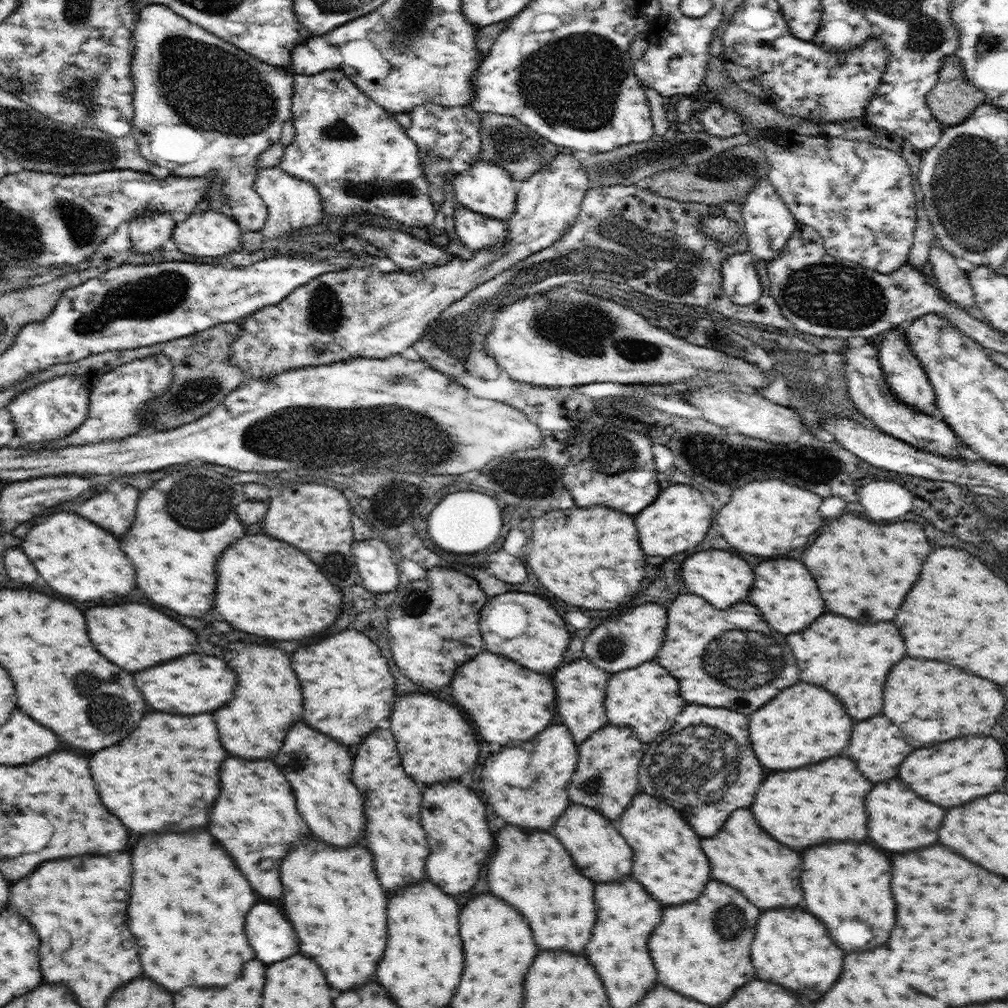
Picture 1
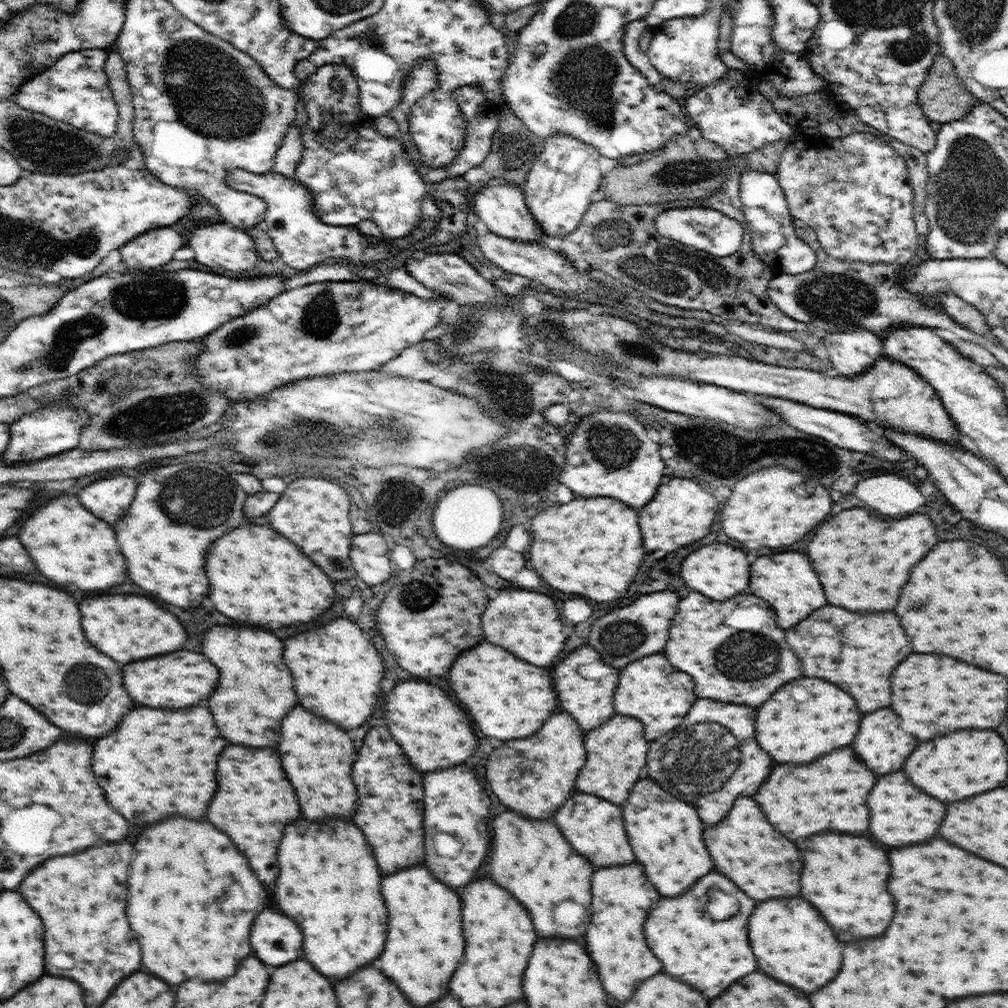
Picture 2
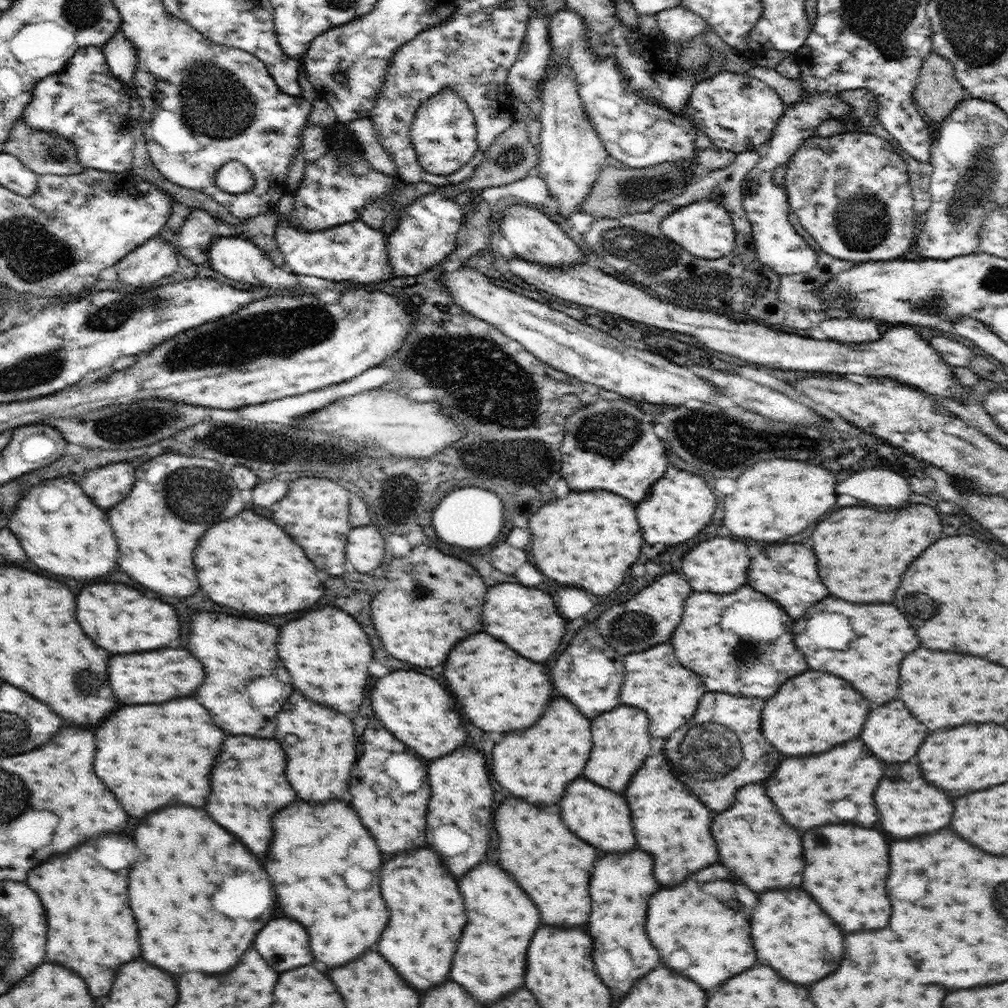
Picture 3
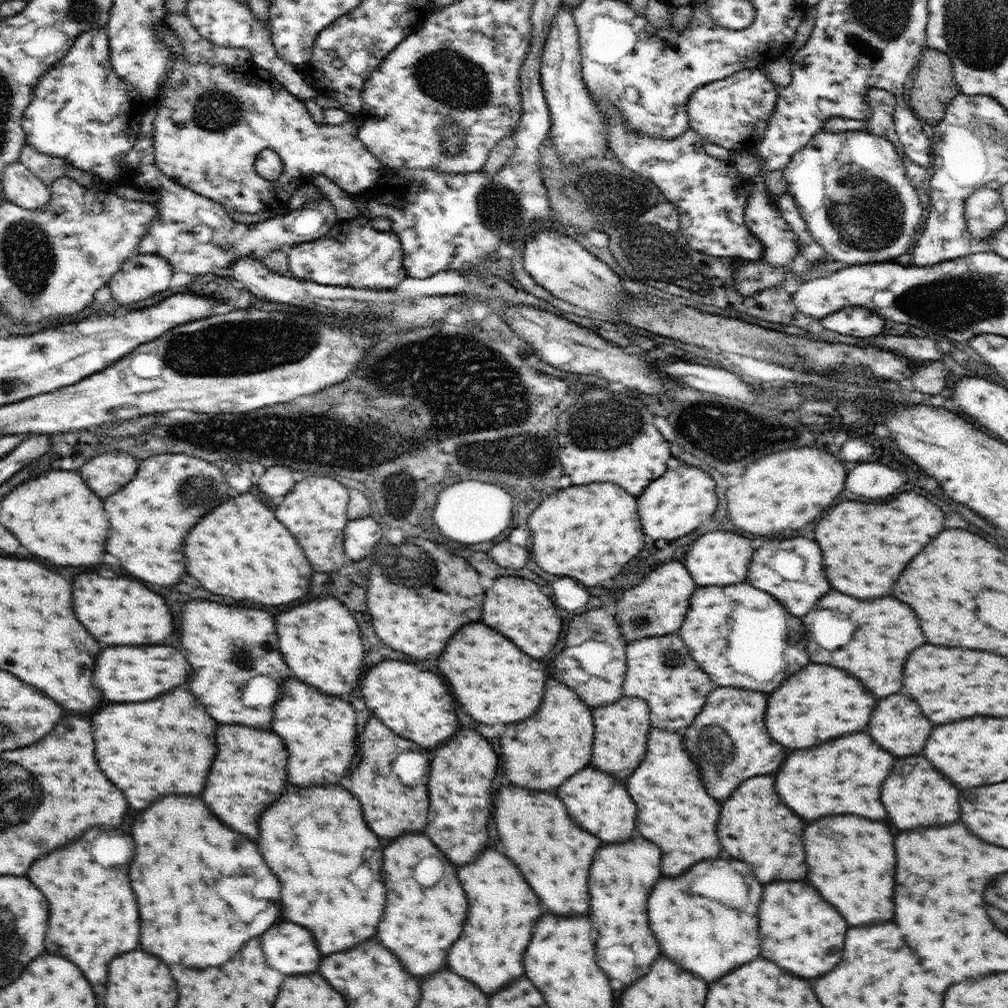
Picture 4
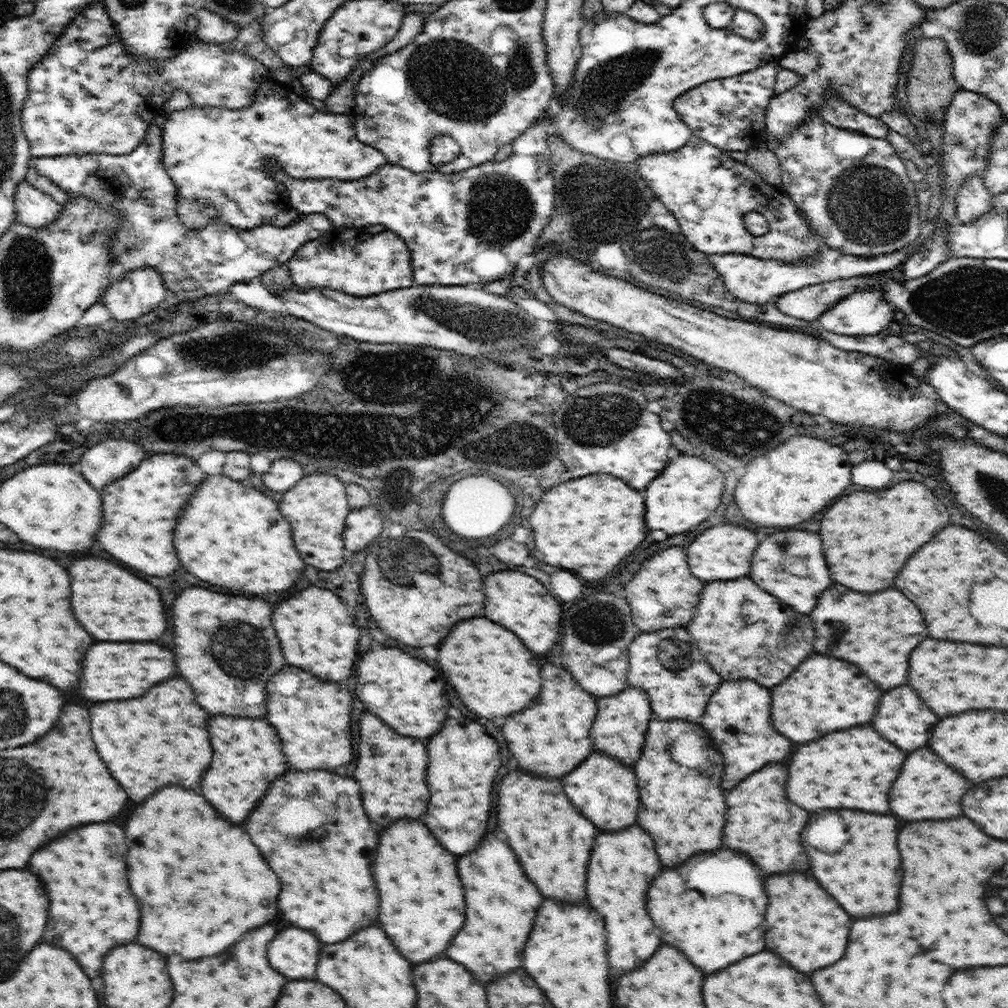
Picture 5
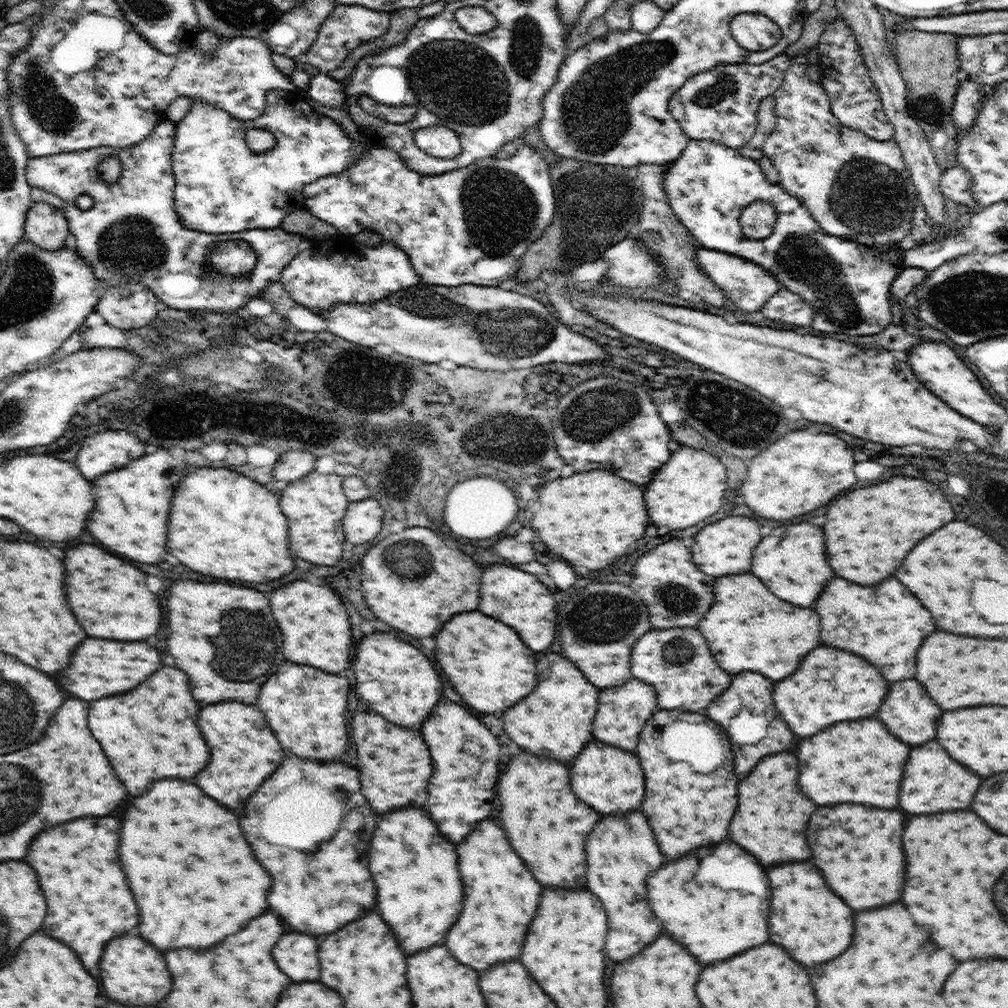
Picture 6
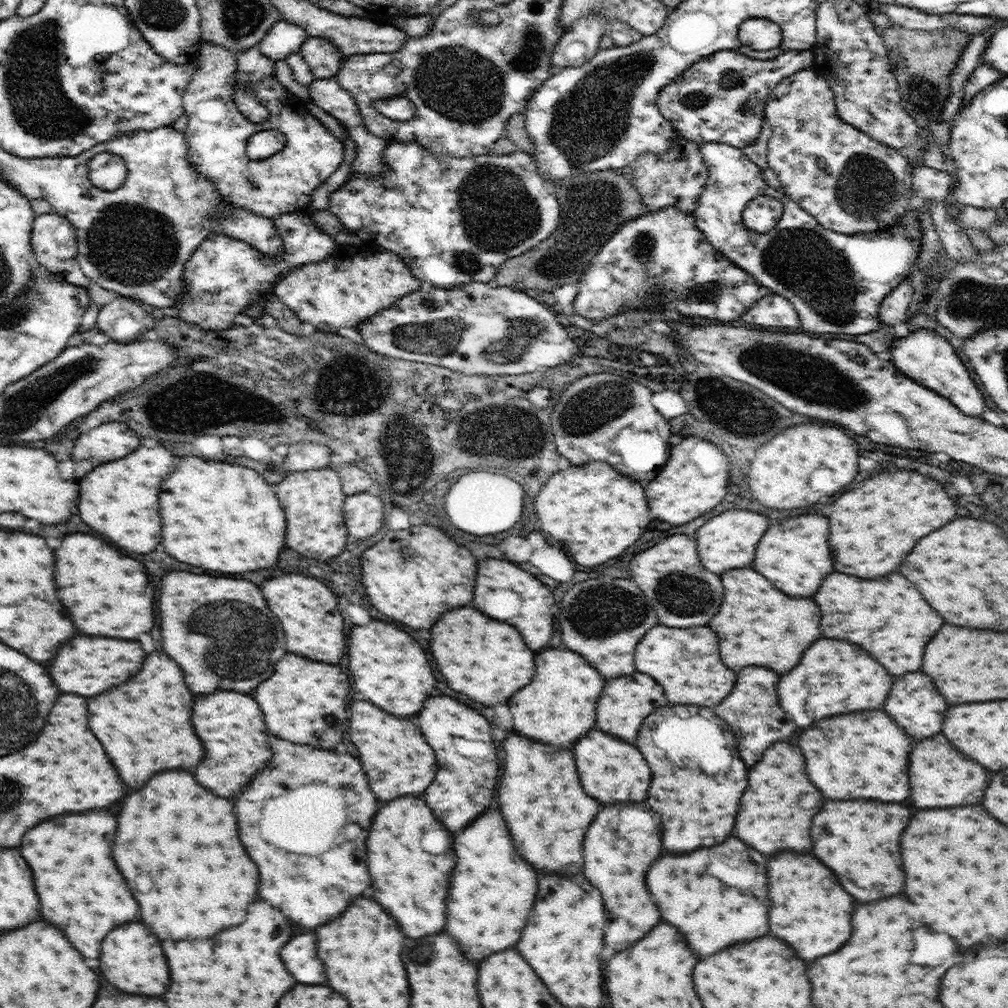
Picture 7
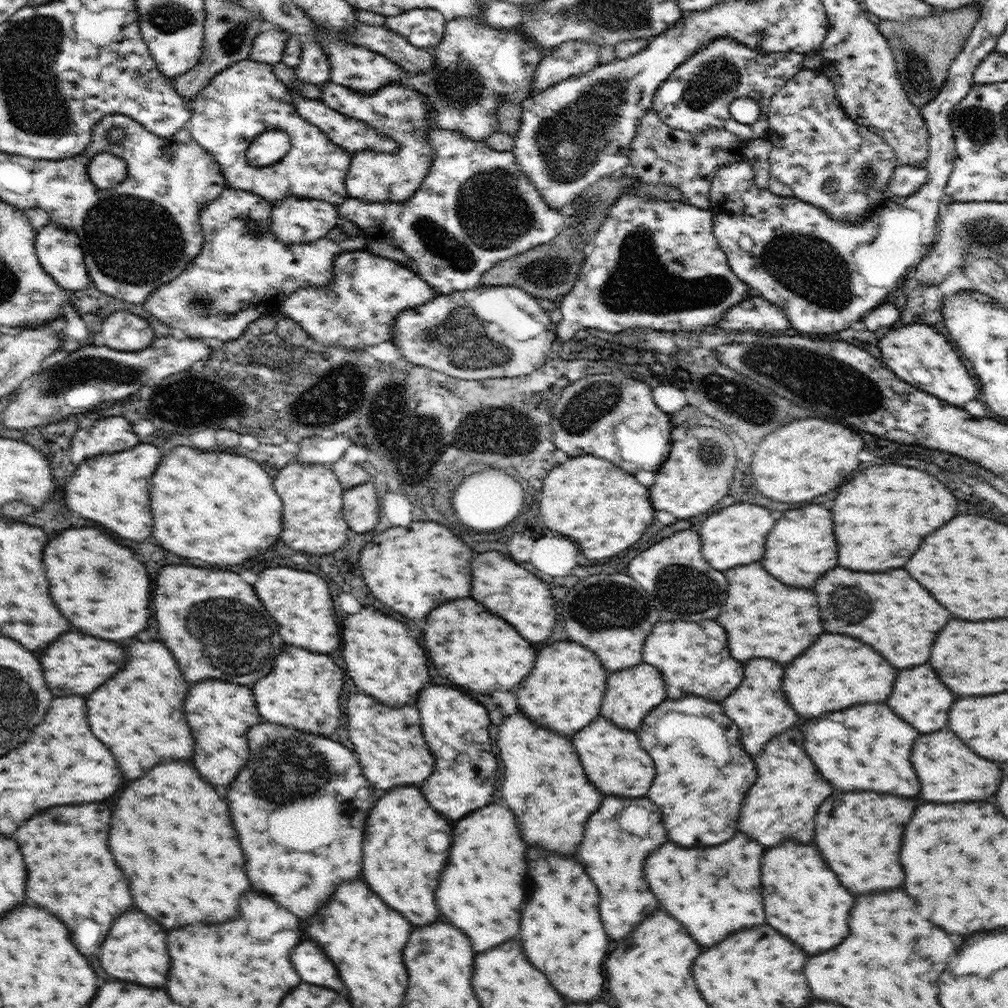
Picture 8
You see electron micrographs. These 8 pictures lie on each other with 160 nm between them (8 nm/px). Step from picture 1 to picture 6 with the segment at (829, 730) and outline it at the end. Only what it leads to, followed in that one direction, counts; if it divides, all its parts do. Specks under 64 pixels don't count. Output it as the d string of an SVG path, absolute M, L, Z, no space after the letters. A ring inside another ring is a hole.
M818 646L802 660L794 676L788 676L774 686L774 704L796 734L814 736L836 722L872 716L882 706L886 694L886 678L880 676L880 672L862 656L832 646ZM798 688L802 690L798 692Z

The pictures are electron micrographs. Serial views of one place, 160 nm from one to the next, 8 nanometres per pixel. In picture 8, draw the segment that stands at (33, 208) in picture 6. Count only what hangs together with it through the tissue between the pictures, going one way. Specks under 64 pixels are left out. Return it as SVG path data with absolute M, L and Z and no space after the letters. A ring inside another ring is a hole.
M49 223L41 227L35 236L35 249L42 268L63 288L82 293L91 284L78 235L71 230Z

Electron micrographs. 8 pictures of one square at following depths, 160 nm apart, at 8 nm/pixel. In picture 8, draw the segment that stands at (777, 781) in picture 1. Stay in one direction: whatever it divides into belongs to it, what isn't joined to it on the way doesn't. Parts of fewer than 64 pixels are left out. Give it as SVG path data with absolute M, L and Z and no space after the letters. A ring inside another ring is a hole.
M862 704L842 712L830 712L822 718L808 720L802 732L808 756L834 788L842 792L876 790L896 796L916 796L920 792L920 780L910 762L918 730L898 718L888 704ZM824 722L830 722L830 726L826 728Z

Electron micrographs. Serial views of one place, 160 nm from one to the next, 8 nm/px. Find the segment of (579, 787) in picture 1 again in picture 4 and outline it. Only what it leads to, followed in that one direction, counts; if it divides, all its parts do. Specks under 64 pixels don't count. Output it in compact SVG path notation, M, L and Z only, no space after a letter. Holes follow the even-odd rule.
M620 698L614 704L602 705L594 708L594 754L592 766L614 774L616 778L628 778L634 768L642 762L647 751L648 730L648 704L642 698Z

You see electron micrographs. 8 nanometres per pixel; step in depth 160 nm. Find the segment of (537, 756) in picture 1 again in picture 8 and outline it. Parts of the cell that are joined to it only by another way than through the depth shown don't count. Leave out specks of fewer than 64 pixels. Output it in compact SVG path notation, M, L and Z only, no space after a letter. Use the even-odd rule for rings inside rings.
M568 640L554 642L538 652L534 670L530 672L530 676L526 676L516 694L520 710L526 716L564 736L576 734L596 716L600 716L609 674L592 650Z

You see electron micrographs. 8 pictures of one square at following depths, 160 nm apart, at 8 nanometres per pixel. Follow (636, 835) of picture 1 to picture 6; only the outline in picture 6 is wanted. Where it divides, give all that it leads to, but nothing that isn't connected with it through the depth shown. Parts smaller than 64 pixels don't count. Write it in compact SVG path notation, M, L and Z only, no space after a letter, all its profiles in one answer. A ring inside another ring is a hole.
M680 709L656 712L641 732L636 754L646 770L646 798L640 812L650 820L662 854L676 860L698 846L722 842L738 804L729 736L708 716Z

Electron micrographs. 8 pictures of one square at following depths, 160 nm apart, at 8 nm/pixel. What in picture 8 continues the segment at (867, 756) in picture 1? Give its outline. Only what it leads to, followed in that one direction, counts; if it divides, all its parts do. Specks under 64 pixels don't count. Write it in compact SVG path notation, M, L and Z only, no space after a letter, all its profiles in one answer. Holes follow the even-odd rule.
M922 664L916 670L908 668L908 670L900 670L892 696L888 698L888 706L898 712L898 716L902 716L908 724L912 724L914 728L918 726L920 734L928 734L940 728L948 726L948 712L954 704L954 694L940 682L940 678L936 676L934 668L930 664Z

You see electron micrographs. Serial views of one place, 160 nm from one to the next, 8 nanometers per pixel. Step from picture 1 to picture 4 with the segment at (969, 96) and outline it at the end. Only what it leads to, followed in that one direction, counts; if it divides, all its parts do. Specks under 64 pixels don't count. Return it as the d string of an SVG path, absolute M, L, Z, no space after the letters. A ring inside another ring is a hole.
M926 48L910 90L908 103L912 110L934 126L943 119L946 107L960 92L950 58L940 50Z

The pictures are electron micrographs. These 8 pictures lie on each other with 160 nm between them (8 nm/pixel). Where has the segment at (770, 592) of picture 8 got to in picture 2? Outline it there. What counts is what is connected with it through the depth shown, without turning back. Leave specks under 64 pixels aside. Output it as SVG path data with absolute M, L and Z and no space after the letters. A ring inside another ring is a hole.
M700 592L684 596L670 626L670 640L664 654L670 664L694 678L696 696L754 708L760 708L788 680L804 674L802 662L786 642L784 630L776 624L776 612L766 600L754 594L738 594L724 602L710 600Z

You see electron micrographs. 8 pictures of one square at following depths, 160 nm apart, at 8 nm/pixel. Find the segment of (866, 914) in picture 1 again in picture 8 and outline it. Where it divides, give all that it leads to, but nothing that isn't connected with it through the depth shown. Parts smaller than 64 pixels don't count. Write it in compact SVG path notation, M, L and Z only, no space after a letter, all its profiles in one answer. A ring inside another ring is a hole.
M842 792L830 796L816 816L816 838L824 860L852 894L880 892L904 884L900 862L902 834L916 810L912 798L878 792Z

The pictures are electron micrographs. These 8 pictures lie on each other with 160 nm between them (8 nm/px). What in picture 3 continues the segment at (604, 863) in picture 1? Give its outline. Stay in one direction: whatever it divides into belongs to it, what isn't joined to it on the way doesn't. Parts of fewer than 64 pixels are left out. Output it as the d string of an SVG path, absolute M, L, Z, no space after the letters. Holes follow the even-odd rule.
M578 778L566 786L566 792L560 800L562 818L576 836L580 834L582 840L596 846L598 850L602 850L606 854L608 852L610 854L612 852L630 852L636 848L636 840L634 840L634 832L632 832L632 814L630 814L626 798L622 794L624 793L616 794L608 788L602 788L586 778Z

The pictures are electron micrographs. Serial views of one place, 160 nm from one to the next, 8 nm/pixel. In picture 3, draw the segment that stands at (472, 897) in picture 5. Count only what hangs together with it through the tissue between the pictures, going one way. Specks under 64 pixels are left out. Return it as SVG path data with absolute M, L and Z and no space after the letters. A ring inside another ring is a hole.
M480 862L458 880L458 886L468 910L468 924L454 954L450 978L480 1002L492 1004L524 984L526 950L538 930L540 912L530 896L498 864Z

